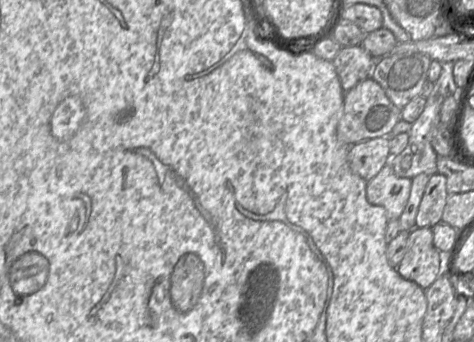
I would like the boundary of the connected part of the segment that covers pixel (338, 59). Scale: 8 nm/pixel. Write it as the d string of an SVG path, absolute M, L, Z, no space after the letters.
M361 45L341 47L332 63L344 92L370 77L376 60Z

